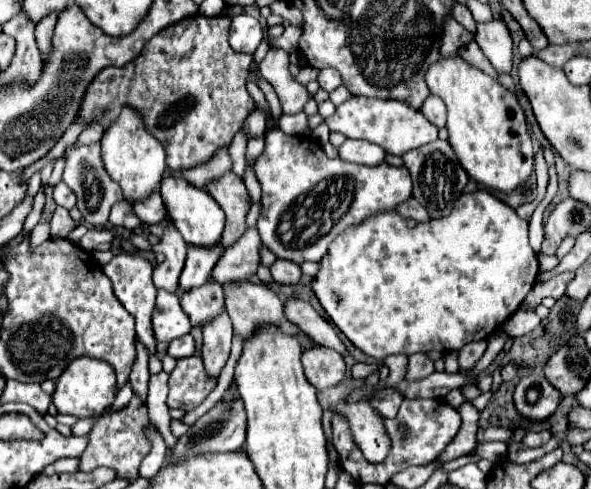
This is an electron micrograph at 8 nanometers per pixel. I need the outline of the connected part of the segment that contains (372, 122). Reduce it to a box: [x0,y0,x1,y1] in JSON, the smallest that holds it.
[325,97,437,155]

